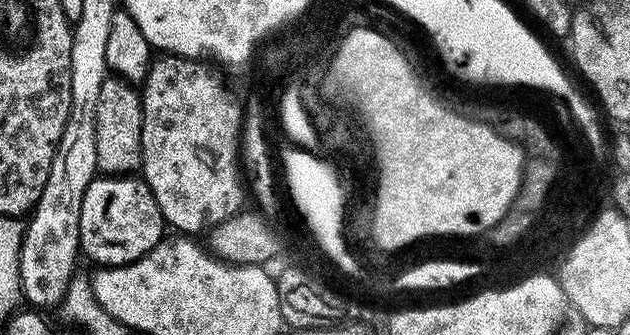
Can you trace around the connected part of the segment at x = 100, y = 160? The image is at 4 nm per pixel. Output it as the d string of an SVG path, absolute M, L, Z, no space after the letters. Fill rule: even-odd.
M108 75L102 83L97 105L97 167L101 174L128 175L140 169L144 102L139 88L120 75Z

